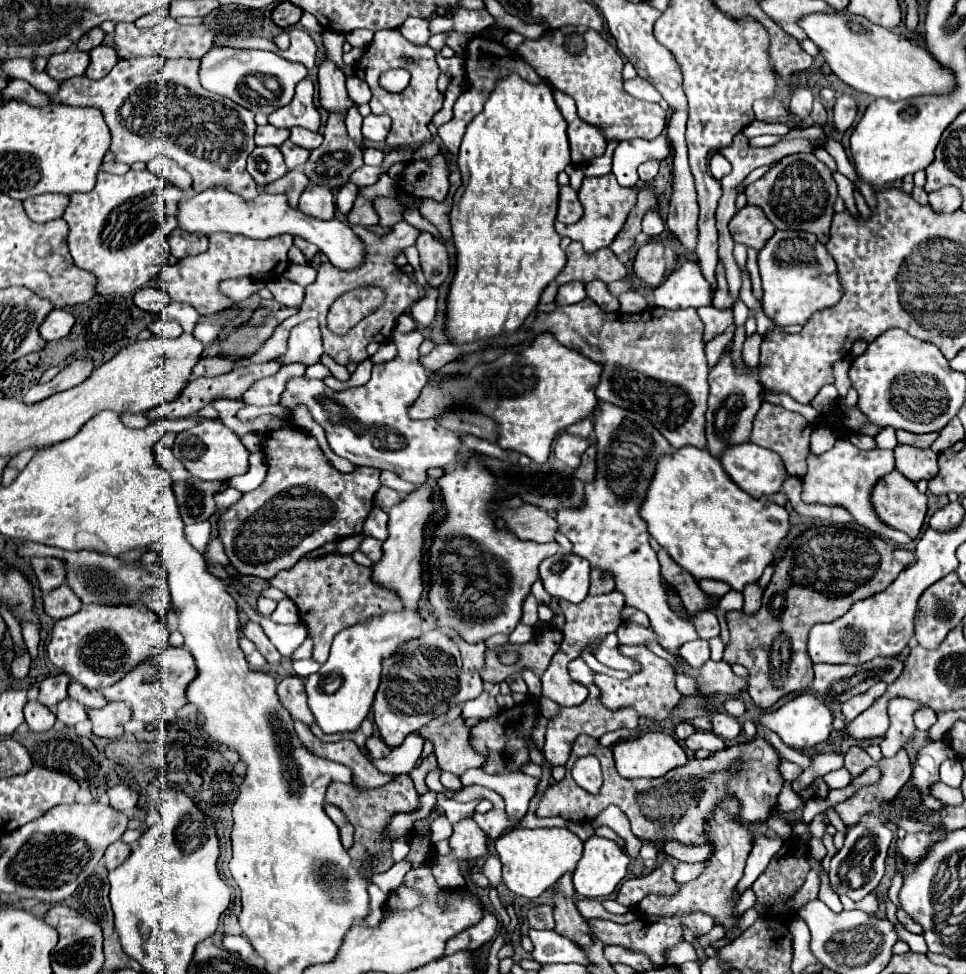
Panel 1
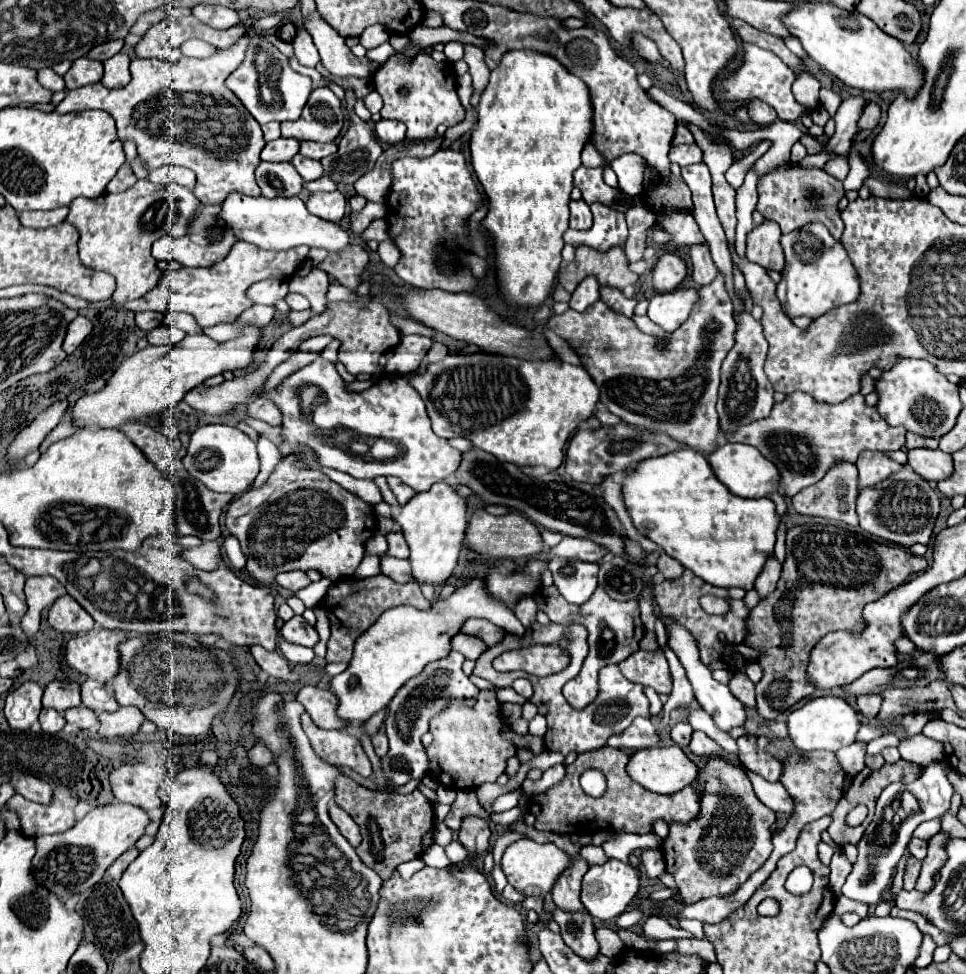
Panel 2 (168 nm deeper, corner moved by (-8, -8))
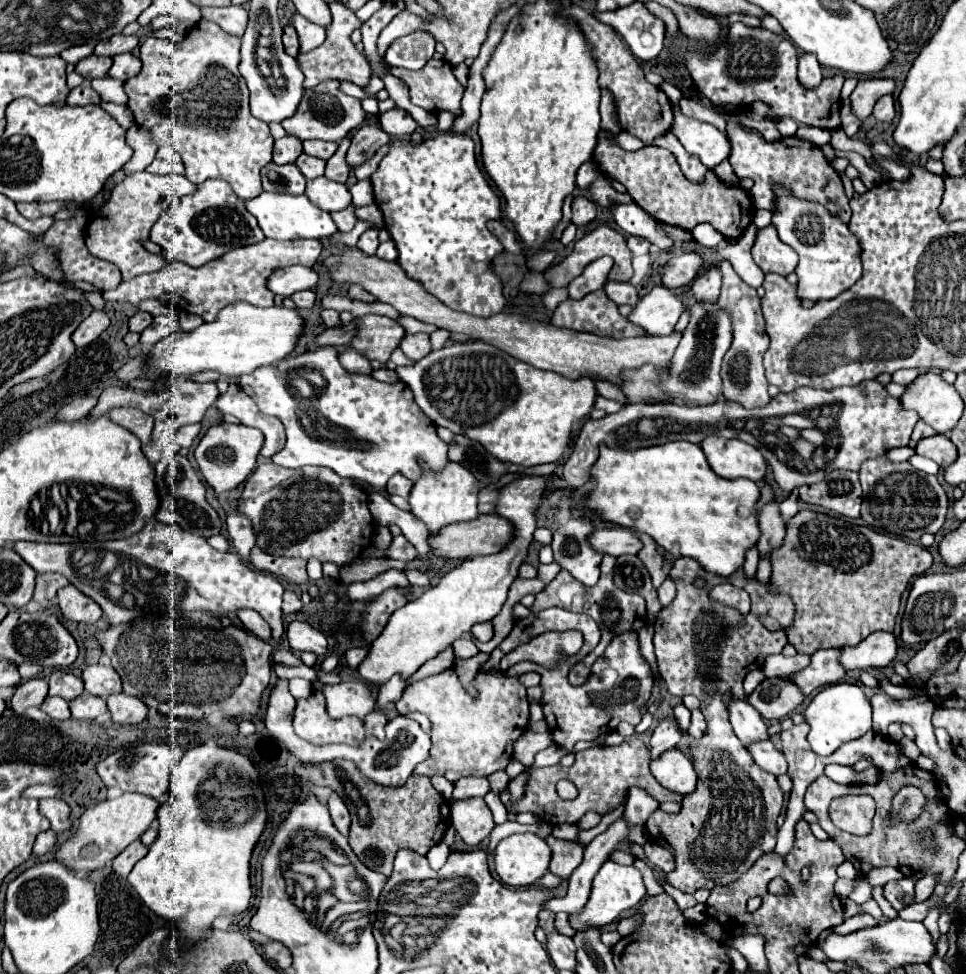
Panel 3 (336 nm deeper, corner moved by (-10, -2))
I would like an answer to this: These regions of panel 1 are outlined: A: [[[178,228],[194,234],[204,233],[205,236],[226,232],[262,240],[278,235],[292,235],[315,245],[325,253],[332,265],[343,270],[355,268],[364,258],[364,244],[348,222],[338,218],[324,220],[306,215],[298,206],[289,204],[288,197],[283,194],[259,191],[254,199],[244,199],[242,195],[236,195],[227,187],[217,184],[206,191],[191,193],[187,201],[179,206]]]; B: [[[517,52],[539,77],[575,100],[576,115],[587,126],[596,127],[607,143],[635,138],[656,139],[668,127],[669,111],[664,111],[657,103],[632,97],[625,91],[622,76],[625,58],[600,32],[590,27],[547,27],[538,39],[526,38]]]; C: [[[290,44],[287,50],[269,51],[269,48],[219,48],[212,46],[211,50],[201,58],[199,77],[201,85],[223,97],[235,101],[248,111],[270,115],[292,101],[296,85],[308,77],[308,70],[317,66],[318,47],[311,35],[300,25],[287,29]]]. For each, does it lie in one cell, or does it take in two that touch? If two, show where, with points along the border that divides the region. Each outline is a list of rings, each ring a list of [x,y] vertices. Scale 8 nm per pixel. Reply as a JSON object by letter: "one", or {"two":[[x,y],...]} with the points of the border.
{"A":"one","B":"one","C":{"two":[[277,50],[280,56],[294,62],[300,62],[308,69]]}}

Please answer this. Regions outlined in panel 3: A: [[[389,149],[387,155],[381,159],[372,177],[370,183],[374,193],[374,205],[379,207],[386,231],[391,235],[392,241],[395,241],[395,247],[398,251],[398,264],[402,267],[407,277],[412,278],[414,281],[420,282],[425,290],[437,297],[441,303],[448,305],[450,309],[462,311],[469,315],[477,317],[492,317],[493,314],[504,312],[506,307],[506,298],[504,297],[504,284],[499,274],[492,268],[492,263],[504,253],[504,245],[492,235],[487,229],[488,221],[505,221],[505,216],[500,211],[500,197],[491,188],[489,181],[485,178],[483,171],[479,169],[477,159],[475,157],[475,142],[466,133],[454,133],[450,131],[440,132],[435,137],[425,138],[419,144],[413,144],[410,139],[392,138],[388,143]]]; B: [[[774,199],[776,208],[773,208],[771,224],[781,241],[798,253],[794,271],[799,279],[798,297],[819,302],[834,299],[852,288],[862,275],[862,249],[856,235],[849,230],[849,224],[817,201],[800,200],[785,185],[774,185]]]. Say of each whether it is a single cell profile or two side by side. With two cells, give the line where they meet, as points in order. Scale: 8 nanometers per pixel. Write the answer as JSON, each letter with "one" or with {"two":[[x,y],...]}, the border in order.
{"A":"one","B":"one"}

